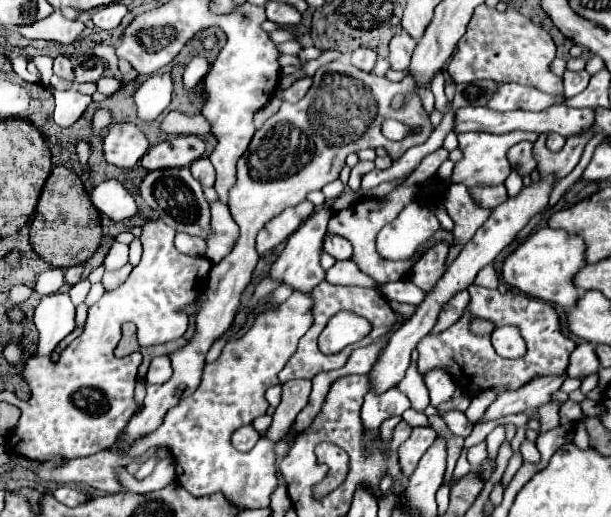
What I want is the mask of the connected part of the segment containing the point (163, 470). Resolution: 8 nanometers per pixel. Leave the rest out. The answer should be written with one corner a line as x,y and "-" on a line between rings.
169,455
163,461
159,461
157,467
153,469
153,473
147,479
143,479
143,481
137,481
135,477
131,477
127,473
127,469
121,469
119,477
121,477
119,479
121,485
127,491
133,491
133,493
139,493
139,495
145,495
145,493
151,493
151,491
159,491
161,487
167,487
167,485
176,480
174,459

